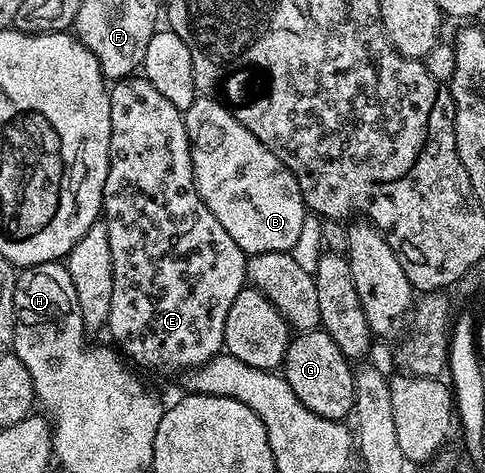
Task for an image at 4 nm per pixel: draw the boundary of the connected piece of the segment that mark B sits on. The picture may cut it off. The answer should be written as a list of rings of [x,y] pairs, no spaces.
[[[197,97],[189,108],[183,111],[185,128],[189,134],[189,148],[191,149],[191,161],[193,162],[193,176],[199,197],[215,213],[215,221],[227,229],[231,241],[239,245],[239,249],[245,251],[246,256],[263,253],[275,253],[276,251],[292,252],[293,246],[301,239],[305,231],[305,215],[307,208],[303,201],[303,193],[295,181],[295,177],[255,137],[246,127],[239,125],[235,117],[225,107],[225,104],[213,97]]]

